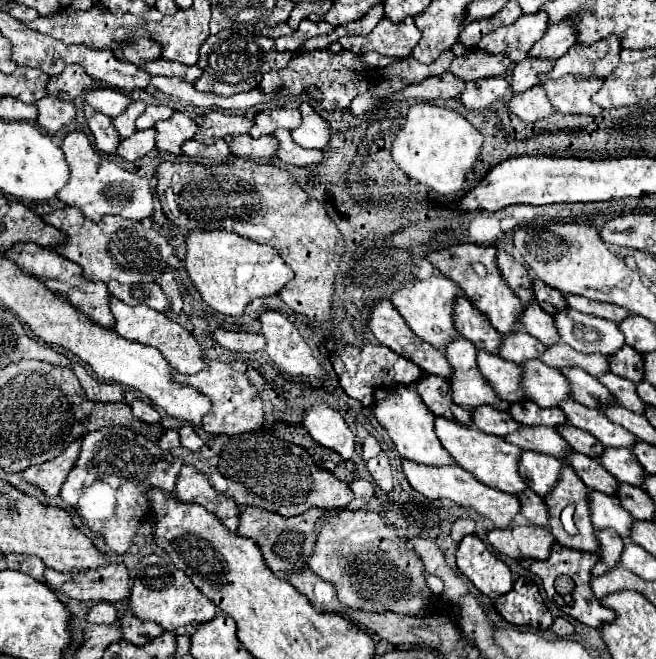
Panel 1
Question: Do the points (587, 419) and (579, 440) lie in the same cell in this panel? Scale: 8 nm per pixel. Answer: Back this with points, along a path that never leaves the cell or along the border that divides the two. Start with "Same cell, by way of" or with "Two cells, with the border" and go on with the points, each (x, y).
Two cells, with the border (567, 422), (593, 435), (605, 448)

